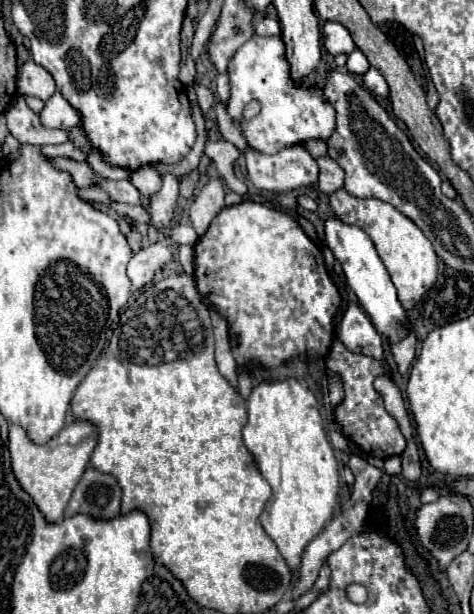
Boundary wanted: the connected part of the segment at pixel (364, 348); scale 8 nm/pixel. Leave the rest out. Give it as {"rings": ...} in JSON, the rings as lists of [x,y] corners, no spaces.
{"rings":[[[349,304],[349,308],[345,310],[337,330],[337,338],[349,352],[365,354],[377,360],[383,358],[381,334],[375,330],[369,316],[357,304]]]}

